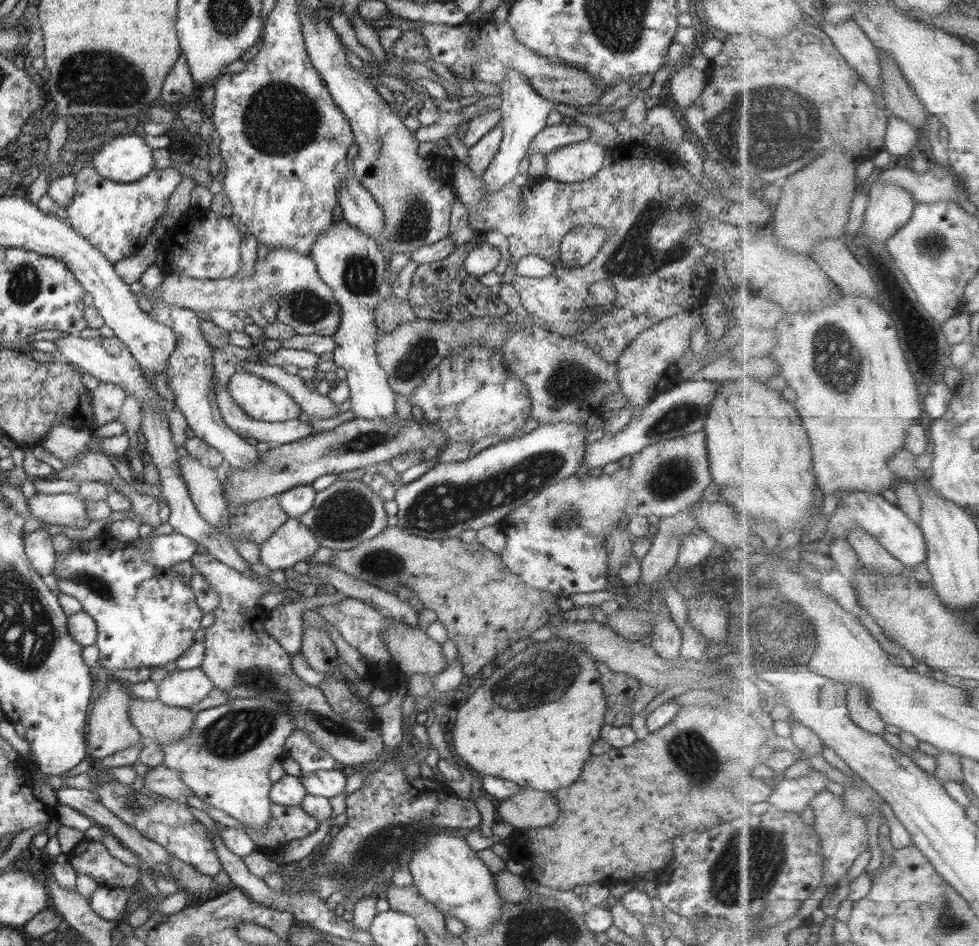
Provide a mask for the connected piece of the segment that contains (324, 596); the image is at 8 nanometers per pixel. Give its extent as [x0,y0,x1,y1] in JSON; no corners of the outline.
[264,584,345,659]

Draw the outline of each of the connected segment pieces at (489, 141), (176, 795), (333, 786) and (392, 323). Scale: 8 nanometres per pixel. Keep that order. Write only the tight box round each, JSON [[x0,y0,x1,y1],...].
[[466,123,502,178],[144,765,195,799],[299,769,347,798],[374,296,417,332]]

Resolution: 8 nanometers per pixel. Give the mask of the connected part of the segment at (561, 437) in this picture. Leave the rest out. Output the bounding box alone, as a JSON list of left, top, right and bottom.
[395,422,586,539]

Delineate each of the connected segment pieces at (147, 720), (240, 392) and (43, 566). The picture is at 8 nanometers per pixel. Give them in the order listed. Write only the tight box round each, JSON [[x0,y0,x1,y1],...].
[[128,697,195,744],[227,370,301,423],[23,528,56,580]]

